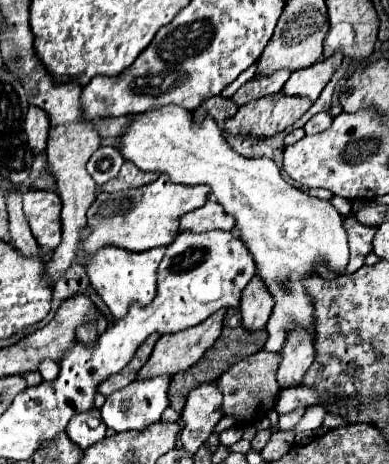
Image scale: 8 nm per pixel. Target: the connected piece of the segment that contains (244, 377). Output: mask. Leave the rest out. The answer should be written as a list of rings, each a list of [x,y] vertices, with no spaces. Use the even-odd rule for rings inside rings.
[[[259,351],[243,361],[239,361],[237,365],[233,365],[229,371],[225,371],[217,385],[223,393],[223,413],[225,415],[235,415],[237,423],[243,425],[251,425],[261,421],[263,417],[267,417],[267,413],[273,409],[275,405],[275,395],[279,395],[281,387],[275,379],[277,375],[277,367],[279,367],[279,353],[267,353],[267,351]]]

